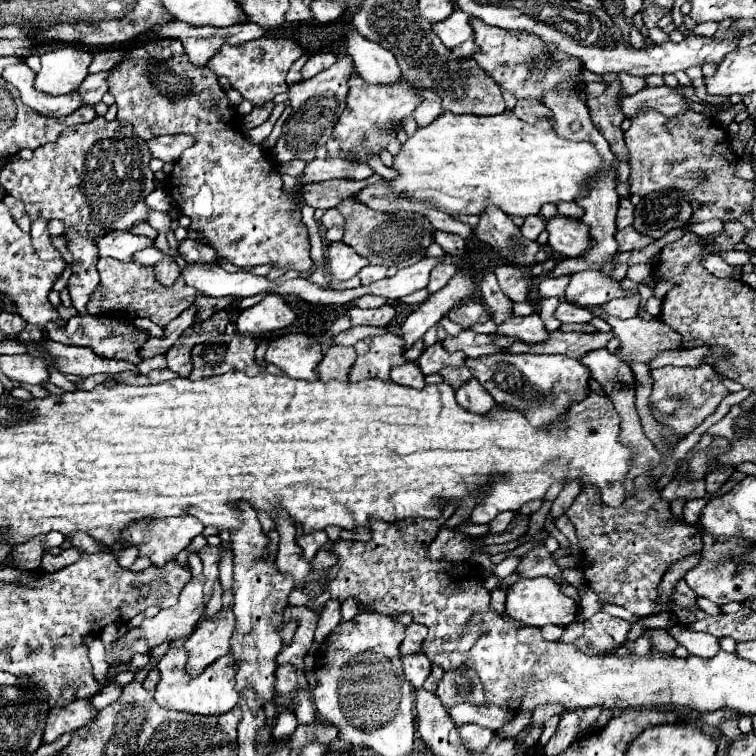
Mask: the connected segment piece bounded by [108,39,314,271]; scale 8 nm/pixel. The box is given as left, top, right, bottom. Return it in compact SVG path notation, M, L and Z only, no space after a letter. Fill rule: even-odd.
M152 39L144 45L128 49L124 59L108 71L108 87L118 105L116 119L122 125L130 123L134 135L140 139L152 139L158 135L194 137L196 143L180 155L176 167L168 175L166 187L180 213L192 219L190 229L198 231L208 241L208 245L216 251L218 261L226 259L236 267L268 263L272 267L310 271L314 263L310 259L308 229L300 217L294 217L294 213L300 211L298 205L282 193L282 179L276 171L276 161L270 161L270 155L260 145L250 143L234 127L234 111L226 93L218 85L218 77L212 75L208 67L192 65L180 41Z

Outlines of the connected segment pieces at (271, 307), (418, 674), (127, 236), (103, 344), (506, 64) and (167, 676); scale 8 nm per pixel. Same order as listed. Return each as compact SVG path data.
M266 295L260 303L244 309L238 315L236 327L240 333L246 335L262 335L268 331L288 327L294 321L294 317L294 311L280 295Z
M410 653L410 655L402 655L402 663L404 663L406 679L410 679L414 687L422 687L424 679L430 675L428 657L424 653Z
M110 231L102 237L96 237L96 247L100 257L114 257L118 261L130 261L140 247L148 247L148 243L154 243L148 237L136 237L128 231Z
M84 315L84 317L72 317L66 321L64 327L58 327L54 323L46 325L46 337L64 345L78 345L78 347L90 347L96 355L104 359L116 359L116 361L128 361L128 363L140 363L140 347L132 347L132 339L128 339L128 331L136 331L134 327L128 327L122 319L104 317L104 315Z
M470 17L470 25L474 29L474 41L478 45L478 51L474 53L475 61L500 87L514 93L516 99L530 97L542 101L542 95L556 87L556 83L564 79L576 81L576 75L582 69L580 63L576 63L576 59L572 59L570 55L560 55L560 51L550 53L548 47L544 47L544 43L540 43L540 39L536 39L534 35L514 37L500 27L484 25L476 17Z
M168 649L168 653L158 663L160 681L158 681L156 693L154 693L156 703L164 709L184 711L184 713L194 713L194 715L222 715L222 713L230 711L238 703L238 693L234 689L236 667L228 669L228 663L232 663L232 659L220 657L208 669L204 669L202 675L192 679L192 677L184 675L186 657L188 655L184 649Z

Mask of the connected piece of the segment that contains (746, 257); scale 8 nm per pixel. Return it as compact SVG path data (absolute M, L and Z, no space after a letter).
M726 251L726 253L720 253L722 259L730 265L736 265L736 267L742 267L750 261L750 253L748 251Z

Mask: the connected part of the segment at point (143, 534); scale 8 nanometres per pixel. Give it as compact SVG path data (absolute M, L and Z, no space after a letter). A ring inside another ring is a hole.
M172 517L156 519L154 523L134 523L124 535L128 535L128 543L140 551L140 557L148 557L152 565L162 567L176 559L202 529L204 525L198 519Z

